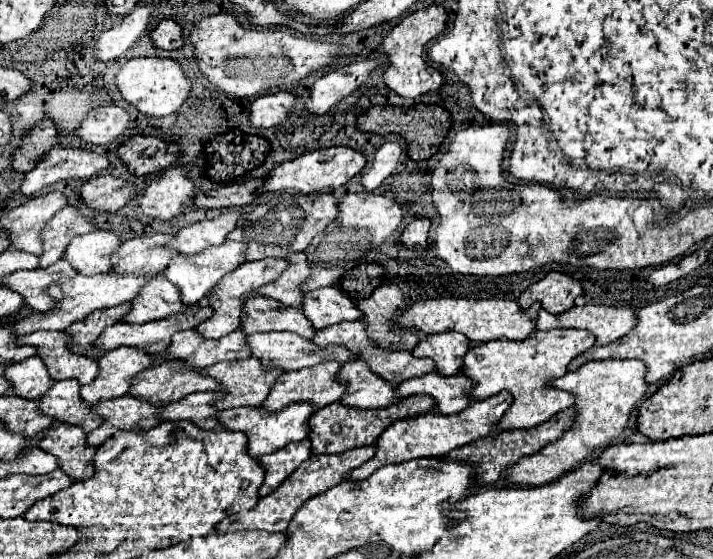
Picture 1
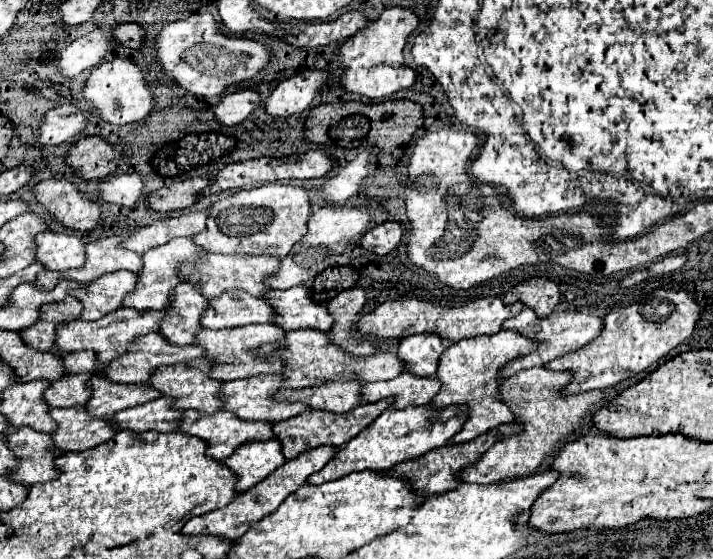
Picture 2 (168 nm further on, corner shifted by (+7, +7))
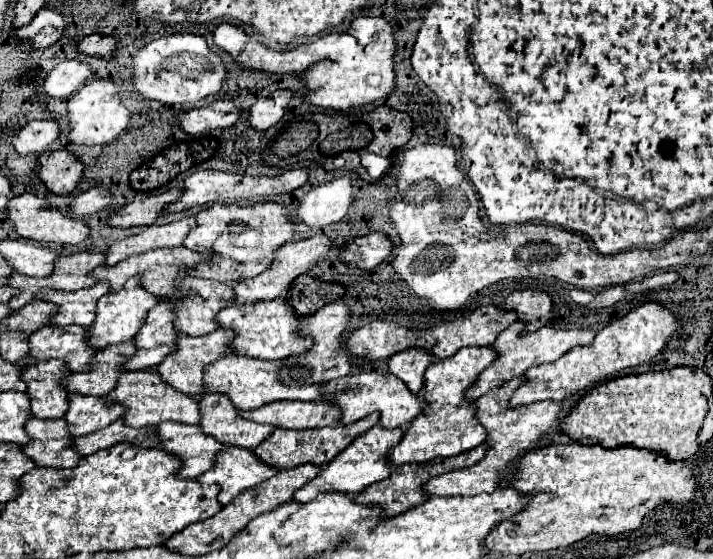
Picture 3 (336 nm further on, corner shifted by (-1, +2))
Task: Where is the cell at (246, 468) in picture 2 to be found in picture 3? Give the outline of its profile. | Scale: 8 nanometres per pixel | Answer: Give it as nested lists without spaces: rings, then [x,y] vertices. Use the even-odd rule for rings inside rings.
[[[222,448],[216,458],[214,466],[198,476],[196,480],[200,484],[216,484],[220,488],[218,492],[218,502],[226,506],[236,494],[244,492],[246,488],[252,488],[254,484],[260,484],[274,476],[278,470],[272,466],[266,466],[260,462],[252,450],[226,450]]]

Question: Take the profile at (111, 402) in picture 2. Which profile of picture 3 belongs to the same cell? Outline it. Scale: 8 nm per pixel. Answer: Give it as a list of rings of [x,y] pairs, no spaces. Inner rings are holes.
[[[68,394],[68,410],[64,414],[64,420],[68,422],[70,436],[78,438],[102,430],[122,414],[122,406],[106,406],[104,398],[82,398],[80,394]]]

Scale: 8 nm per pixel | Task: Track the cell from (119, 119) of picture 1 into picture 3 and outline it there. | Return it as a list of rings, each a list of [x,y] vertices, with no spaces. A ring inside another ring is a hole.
[[[54,120],[46,122],[28,122],[24,128],[20,128],[14,138],[12,146],[16,154],[26,156],[26,154],[40,154],[48,150],[48,146],[58,138],[60,126]]]

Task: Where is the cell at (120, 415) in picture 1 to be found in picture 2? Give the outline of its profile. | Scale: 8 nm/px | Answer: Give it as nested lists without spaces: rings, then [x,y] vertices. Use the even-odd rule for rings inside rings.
[[[56,407],[50,409],[54,421],[58,421],[58,433],[52,433],[54,443],[62,451],[84,451],[112,439],[120,429],[108,419],[90,417],[86,407]]]

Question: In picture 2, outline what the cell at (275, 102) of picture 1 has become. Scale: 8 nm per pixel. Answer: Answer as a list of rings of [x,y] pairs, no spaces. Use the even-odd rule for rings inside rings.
[[[242,89],[238,93],[226,95],[218,105],[216,105],[216,119],[222,121],[224,125],[232,127],[242,123],[256,107],[260,105],[260,93],[252,89]]]

